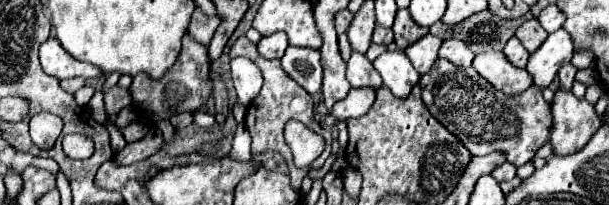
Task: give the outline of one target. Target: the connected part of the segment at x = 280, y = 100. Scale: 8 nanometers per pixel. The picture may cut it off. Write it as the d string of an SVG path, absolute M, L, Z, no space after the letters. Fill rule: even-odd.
M240 37L240 39L232 45L232 49L230 49L230 57L238 57L238 55L252 59L252 61L260 67L260 71L262 71L262 75L264 75L262 91L260 91L258 97L248 105L248 111L246 111L246 127L248 127L248 131L250 131L250 135L252 135L252 153L254 153L254 155L258 155L258 153L262 153L262 151L278 151L278 153L282 153L284 159L286 159L286 163L288 163L288 167L290 167L292 187L294 187L294 189L300 189L300 183L302 183L304 175L306 175L310 169L316 169L316 165L310 165L310 167L304 167L304 169L300 169L300 167L294 165L290 147L288 147L286 141L284 141L284 125L286 125L290 119L296 119L296 121L302 121L302 123L304 123L308 129L312 129L314 133L320 133L320 135L324 137L326 149L324 149L324 155L318 157L318 169L324 165L324 161L326 161L326 159L330 157L330 153L332 153L332 137L330 137L330 131L322 129L322 127L314 121L314 103L312 103L312 97L310 97L302 87L298 87L298 83L294 83L294 81L282 71L280 61L276 61L276 59L274 59L274 61L268 61L268 59L264 59L264 57L258 53L256 45L250 43L246 37Z

